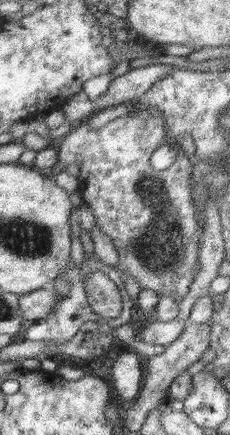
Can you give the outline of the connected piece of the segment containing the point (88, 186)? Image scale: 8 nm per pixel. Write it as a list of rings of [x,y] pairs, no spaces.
[[[148,108],[132,111],[120,116],[100,129],[90,129],[86,119],[79,125],[71,127],[66,135],[53,139],[51,132],[42,117],[28,121],[29,132],[41,138],[52,140],[52,145],[57,148],[57,169],[64,169],[71,163],[78,163],[78,172],[75,179],[78,181],[78,190],[82,195],[83,203],[92,210],[95,225],[100,227],[103,235],[110,237],[117,251],[118,261],[115,270],[122,276],[134,279],[141,289],[154,291],[157,297],[171,296],[175,300],[188,293],[189,285],[198,270],[199,237],[203,227],[196,220],[196,208],[190,196],[190,173],[192,164],[178,144],[179,151],[174,163],[164,169],[156,171],[150,165],[150,154],[159,145],[175,142],[165,129],[164,119],[160,112],[150,112]]]

